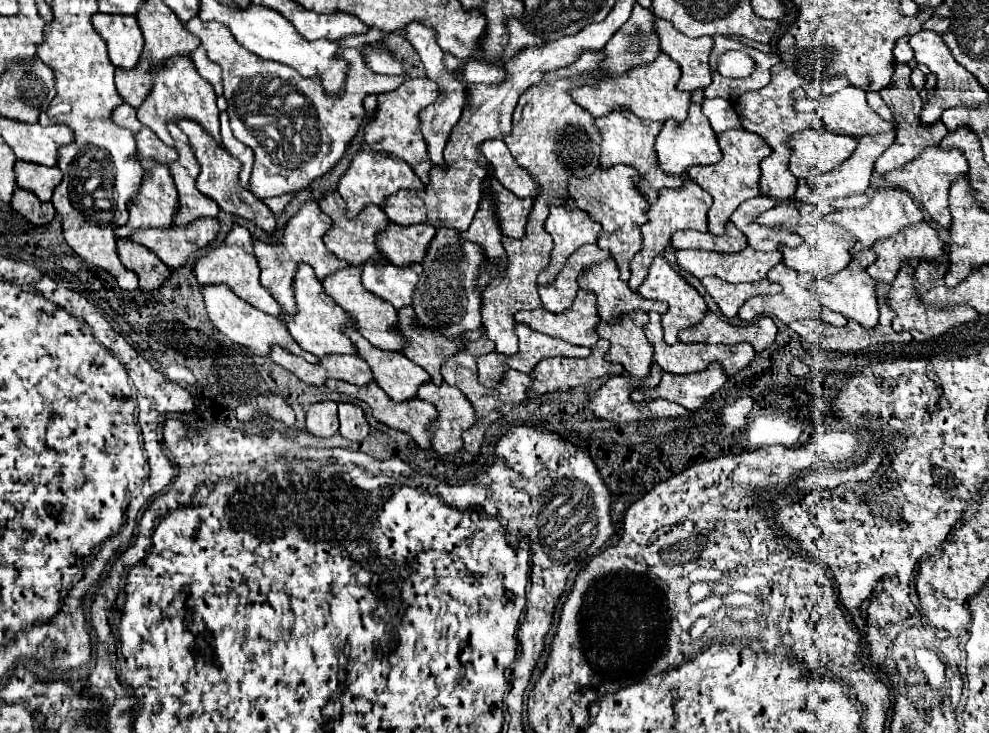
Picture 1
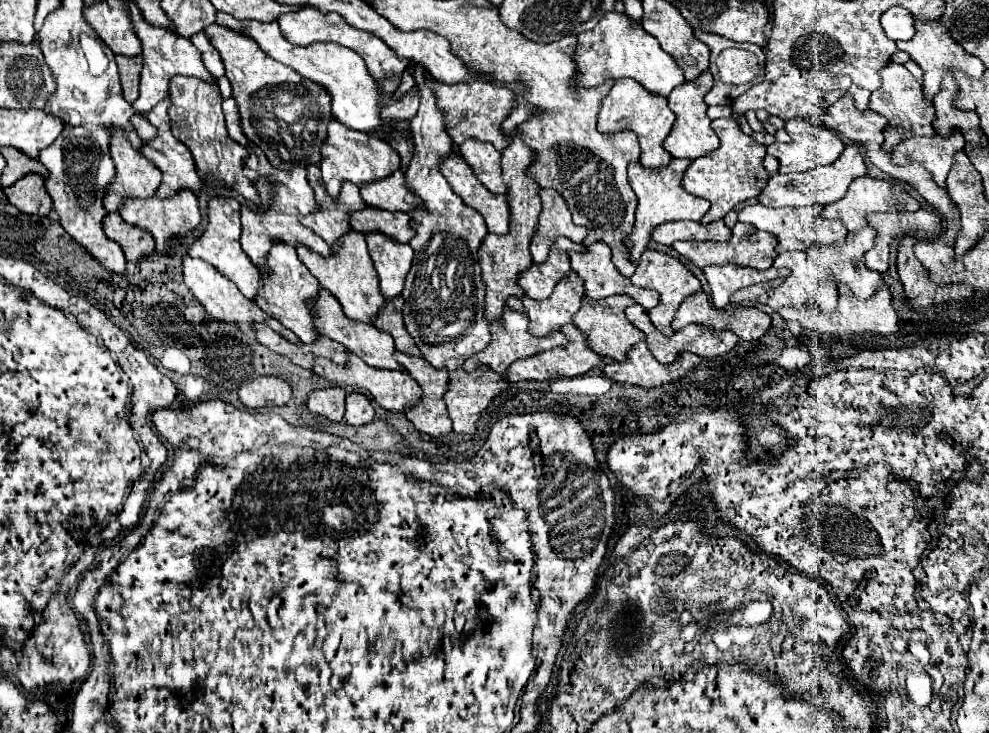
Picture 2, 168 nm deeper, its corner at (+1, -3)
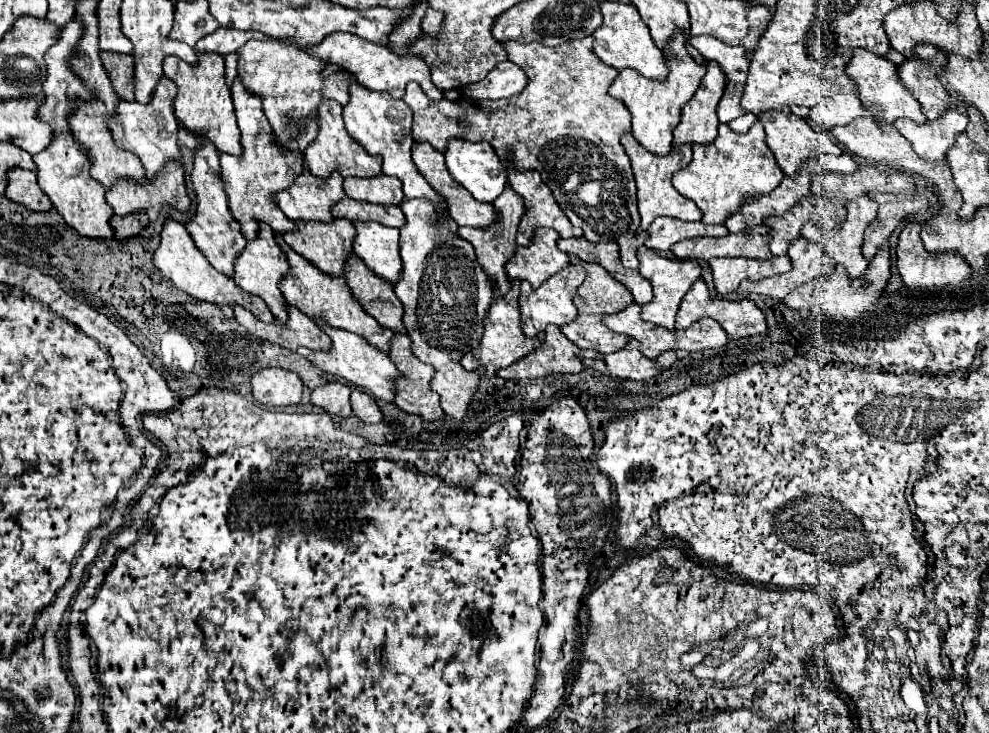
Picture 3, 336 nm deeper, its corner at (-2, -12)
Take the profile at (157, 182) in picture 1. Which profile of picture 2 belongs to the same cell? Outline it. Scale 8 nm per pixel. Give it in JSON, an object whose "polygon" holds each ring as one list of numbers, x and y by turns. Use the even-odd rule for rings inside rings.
{"polygon":[[120,130,112,132,110,152,116,164,116,184,112,184,112,188,108,190,108,196,104,196,104,208,108,208,108,212,120,212,120,206,130,198,156,196,156,190,160,188,160,182,162,182,162,172,140,150,142,150,142,140,134,130,132,132,120,132]]}

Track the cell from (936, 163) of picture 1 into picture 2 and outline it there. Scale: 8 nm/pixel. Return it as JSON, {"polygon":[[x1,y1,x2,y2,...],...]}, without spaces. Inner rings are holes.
{"polygon":[[954,132,950,138,942,136,912,136,900,144,900,150,894,150,892,164,908,166,910,162,922,164,934,178,940,188,946,188,946,176,954,164,954,154,964,148,964,138,960,132]]}

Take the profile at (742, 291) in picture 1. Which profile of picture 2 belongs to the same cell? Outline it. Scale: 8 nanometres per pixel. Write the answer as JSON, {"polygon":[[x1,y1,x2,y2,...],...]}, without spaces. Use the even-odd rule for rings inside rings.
{"polygon":[[708,266,704,268,704,276,712,288,712,302,716,308,724,308,730,304,730,296,746,286,770,282,776,278,785,279,789,275,787,269,768,268,764,272,756,272,754,268,736,268,736,266]]}

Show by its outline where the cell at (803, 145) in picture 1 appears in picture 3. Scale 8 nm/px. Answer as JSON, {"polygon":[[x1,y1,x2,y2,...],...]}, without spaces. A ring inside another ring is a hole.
{"polygon":[[769,109,767,113,759,113,759,121,763,121,763,127,765,127,765,143,767,147,771,149,771,153,775,155,775,161,779,163,779,167,783,169,785,175,791,175,799,169,799,165,803,161,807,161,809,157,817,157,821,153,831,153,831,155,841,155,841,147,837,145,835,137,831,137,829,131,813,131,811,125,789,113,789,111,775,111,775,109]]}

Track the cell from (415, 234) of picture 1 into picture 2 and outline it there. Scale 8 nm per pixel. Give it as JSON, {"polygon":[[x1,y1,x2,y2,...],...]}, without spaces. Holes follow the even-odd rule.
{"polygon":[[366,208,364,212,352,214,352,230,360,234,380,232,394,242,408,244,416,232,410,226,410,216,402,212,380,212,378,208]]}

